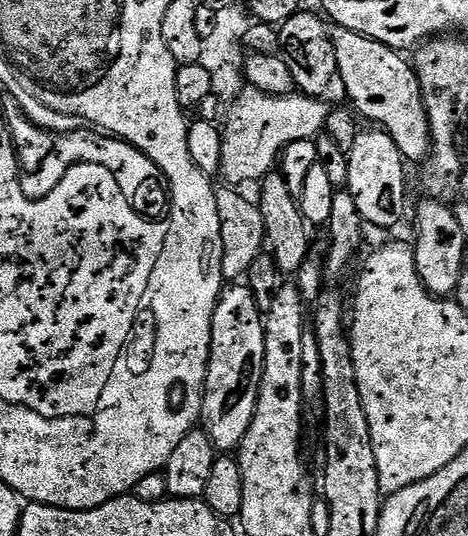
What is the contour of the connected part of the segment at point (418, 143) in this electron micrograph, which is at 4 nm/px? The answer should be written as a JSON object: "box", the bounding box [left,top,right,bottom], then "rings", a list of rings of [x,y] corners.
{"box":[332,27,430,161],"rings":[[[335,27],[332,32],[334,49],[336,50],[336,62],[338,63],[338,80],[346,87],[346,96],[355,112],[363,121],[371,120],[371,125],[377,126],[386,132],[396,142],[403,161],[425,161],[430,155],[430,123],[426,113],[426,102],[422,97],[422,87],[418,76],[414,73],[414,65],[406,60],[401,51],[389,48],[386,44],[376,42],[364,34],[356,34],[347,28]]]}

